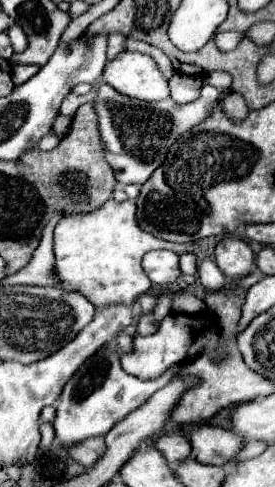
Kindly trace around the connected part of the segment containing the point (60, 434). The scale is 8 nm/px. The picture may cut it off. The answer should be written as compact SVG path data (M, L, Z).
M107 343L93 357L89 357L67 381L67 385L57 401L57 417L53 421L57 441L61 445L69 447L87 437L109 433L117 421L121 421L125 415L129 415L139 405L143 405L143 401L147 401L147 397L151 397L155 391L163 389L175 377L177 369L179 367L175 365L157 379L141 381L123 371L119 351L115 351L115 347L111 343Z

